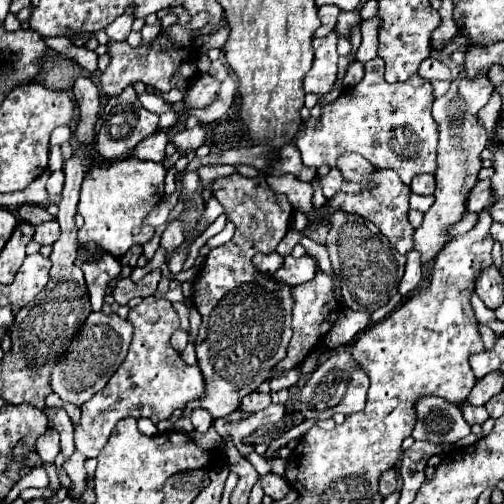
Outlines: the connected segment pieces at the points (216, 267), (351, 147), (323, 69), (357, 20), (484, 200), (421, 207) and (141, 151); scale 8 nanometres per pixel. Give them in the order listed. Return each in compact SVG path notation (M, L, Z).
M238 171L220 177L214 181L214 197L224 205L228 221L236 225L236 233L230 243L216 247L210 251L206 257L204 267L200 269L196 281L194 281L194 293L192 301L198 313L202 315L202 325L196 337L196 357L198 357L198 367L202 369L202 377L206 381L206 395L198 401L192 401L186 405L184 415L174 423L174 431L178 433L190 433L190 413L194 409L206 409L210 415L216 417L226 417L228 413L236 411L240 407L240 401L250 395L252 391L258 389L262 381L268 379L272 367L286 357L286 347L292 337L292 295L290 287L276 283L274 277L262 275L260 271L254 269L252 257L256 251L260 253L272 253L276 245L284 239L290 227L290 219L294 215L294 207L288 203L286 195L274 193L268 185L264 175L258 177L244 177Z
M374 57L364 65L364 79L354 85L352 89L344 89L340 97L322 107L322 115L316 121L314 117L304 121L304 133L294 141L294 145L302 153L302 161L308 167L330 165L336 167L336 161L342 153L360 153L366 157L376 169L392 169L400 175L400 179L410 185L414 175L420 173L434 173L436 171L436 145L438 145L438 129L436 121L432 119L432 103L434 103L434 89L430 81L412 75L404 83L388 85L384 81L385 63L380 57Z
M328 33L324 39L314 39L314 65L304 79L304 91L324 95L334 87L338 75L338 53L336 53L338 37L336 33Z
M342 11L340 17L338 17L338 25L336 25L336 33L340 37L346 37L350 39L350 31L354 27L358 27L362 23L362 17L360 17L360 11Z
M478 181L474 191L470 193L468 201L466 201L466 207L468 211L472 213L480 213L484 207L488 207L492 203L492 197L490 197L490 181Z
M412 193L409 200L410 209L426 213L426 211L428 211L428 209L433 205L434 200L433 195L422 196Z
M156 131L154 135L146 137L146 141L142 141L142 145L138 145L138 149L134 149L134 157L142 159L142 161L154 161L154 163L162 163L164 161L164 147L168 145L168 133L166 131Z

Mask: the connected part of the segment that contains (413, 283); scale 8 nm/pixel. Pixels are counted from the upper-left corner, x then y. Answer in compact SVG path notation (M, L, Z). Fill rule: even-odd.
M410 251L408 255L408 263L406 263L406 273L404 279L398 285L398 292L402 296L407 296L410 291L414 291L420 283L420 253L418 251Z

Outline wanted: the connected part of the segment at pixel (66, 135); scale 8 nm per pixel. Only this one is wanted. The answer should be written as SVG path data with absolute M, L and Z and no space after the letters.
M62 125L62 127L56 127L52 131L52 139L50 139L50 145L62 145L64 141L70 141L72 137L72 131L68 125Z

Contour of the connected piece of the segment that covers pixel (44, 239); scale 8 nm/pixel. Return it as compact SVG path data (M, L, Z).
M46 221L42 225L36 227L36 233L34 233L34 241L38 245L54 245L54 241L60 237L60 227L58 227L58 221Z

